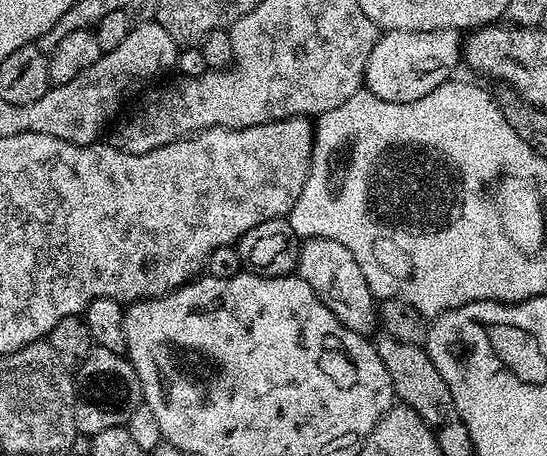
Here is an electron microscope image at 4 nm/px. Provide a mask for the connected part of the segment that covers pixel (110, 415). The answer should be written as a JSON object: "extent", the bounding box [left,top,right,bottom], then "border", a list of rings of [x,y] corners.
{"extent":[74,346,144,438],"border":[[[94,346],[90,354],[75,369],[76,401],[74,402],[74,422],[81,437],[91,438],[101,430],[122,428],[127,425],[130,414],[138,410],[144,395],[138,382],[138,374],[127,355]]]}

